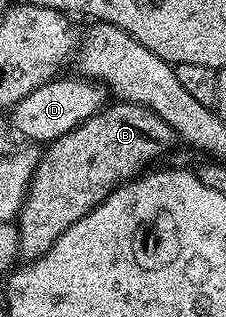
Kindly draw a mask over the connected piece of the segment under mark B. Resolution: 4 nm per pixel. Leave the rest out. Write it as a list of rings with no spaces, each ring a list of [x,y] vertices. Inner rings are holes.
[[[116,101],[105,106],[99,114],[70,129],[70,133],[47,144],[39,156],[36,172],[32,174],[28,195],[24,199],[24,204],[20,206],[19,258],[31,261],[45,255],[54,245],[54,241],[58,241],[58,237],[62,237],[62,233],[70,229],[70,225],[86,217],[86,213],[93,211],[111,191],[145,174],[155,164],[152,162],[162,158],[171,149],[172,143],[176,142],[176,134],[170,129],[170,125],[166,125],[166,121],[162,121],[162,117],[158,117],[153,111],[137,103]]]

